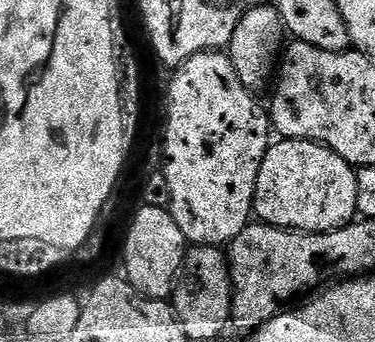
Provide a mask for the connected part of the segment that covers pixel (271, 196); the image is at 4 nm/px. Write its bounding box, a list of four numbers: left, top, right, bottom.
[254,139,357,232]

